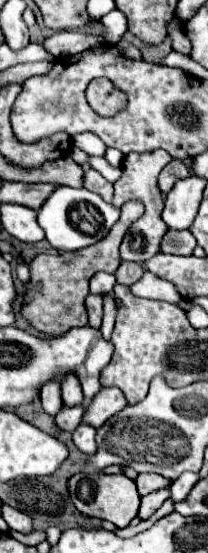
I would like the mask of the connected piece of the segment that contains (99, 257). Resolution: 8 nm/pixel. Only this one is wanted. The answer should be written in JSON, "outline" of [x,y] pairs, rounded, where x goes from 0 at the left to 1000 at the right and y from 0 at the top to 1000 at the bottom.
{"outline":[[[625,363],[587,374],[577,396],[548,403],[529,421],[490,436],[471,436],[394,454],[346,454],[346,458],[298,458],[298,461],[183,461],[144,476],[144,512],[125,515],[115,555],[106,555],[115,577],[192,602],[260,606],[260,609],[317,602],[346,591],[423,588],[423,570],[413,570],[413,555],[404,555],[404,541],[433,530],[423,512],[433,512],[442,497],[471,490],[548,494],[567,486],[567,479],[577,479],[567,447],[587,439],[587,429],[596,429],[606,414],[673,389],[683,389],[683,367]]]}

